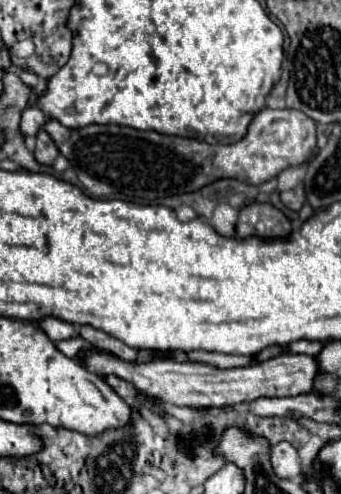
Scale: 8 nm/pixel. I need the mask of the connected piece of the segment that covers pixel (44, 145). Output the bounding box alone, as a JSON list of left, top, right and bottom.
[33,130,59,166]

